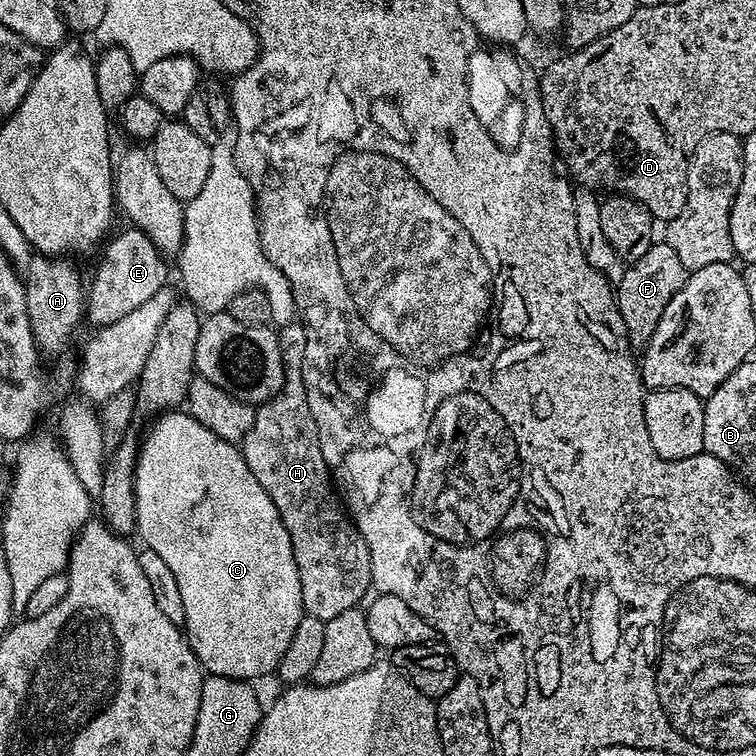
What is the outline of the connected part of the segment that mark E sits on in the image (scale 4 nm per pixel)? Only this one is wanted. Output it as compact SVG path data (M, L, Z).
M133 226L126 228L125 232L118 233L116 237L113 235L103 245L104 253L100 256L96 277L93 278L92 284L90 280L90 287L86 292L86 320L87 323L92 323L92 326L118 322L118 318L130 314L130 310L136 309L137 306L143 306L169 283L168 268L164 265L165 257L154 242L142 229Z

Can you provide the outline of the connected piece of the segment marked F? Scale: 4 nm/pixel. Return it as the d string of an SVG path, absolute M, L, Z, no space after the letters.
M654 242L642 258L631 261L625 267L622 278L614 288L616 305L622 314L622 322L628 331L629 341L633 345L643 346L654 334L654 326L658 318L662 318L662 310L670 306L670 298L682 290L688 281L689 268L682 266L678 254L666 242Z

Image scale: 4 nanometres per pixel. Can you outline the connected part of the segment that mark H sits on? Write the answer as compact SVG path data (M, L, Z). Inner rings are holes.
M299 322L279 326L280 349L284 363L284 385L274 398L256 408L254 426L239 441L238 447L244 455L250 474L258 478L262 490L270 494L278 514L290 534L294 550L294 562L298 566L298 578L302 582L302 602L307 615L319 620L329 620L342 610L357 607L364 600L366 590L372 586L370 574L370 550L362 534L352 523L337 489L334 487L332 473L328 471L322 458L318 442L318 426L308 409L306 390L302 382L302 358L306 354L306 330Z

